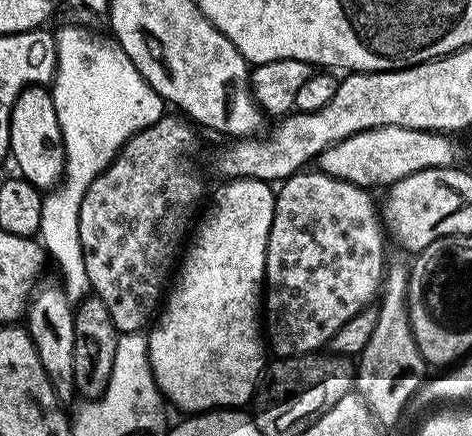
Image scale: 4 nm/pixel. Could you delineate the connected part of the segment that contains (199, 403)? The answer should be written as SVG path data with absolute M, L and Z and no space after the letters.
M232 179L221 185L223 187L215 193L206 216L204 211L193 228L192 238L181 256L173 280L174 288L172 283L156 322L146 335L150 368L158 390L167 404L175 403L182 411L242 407L245 403L247 406L254 398L267 362L268 351L260 326L260 308L264 303L266 250L268 233L272 229L276 191L264 179Z

